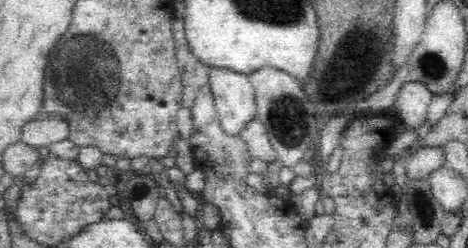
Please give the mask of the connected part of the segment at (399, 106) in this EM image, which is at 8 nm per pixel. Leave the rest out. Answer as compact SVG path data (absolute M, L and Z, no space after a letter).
M404 83L395 93L391 114L400 122L414 128L425 121L432 95L420 84Z

